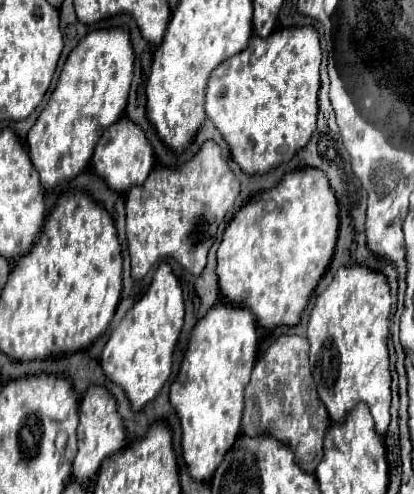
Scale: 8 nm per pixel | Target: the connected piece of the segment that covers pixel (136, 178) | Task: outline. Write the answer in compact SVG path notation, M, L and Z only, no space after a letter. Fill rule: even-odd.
M121 118L111 128L107 128L107 132L103 132L101 140L97 142L91 166L93 166L95 174L101 176L111 190L125 192L131 186L143 184L147 180L149 172L155 166L155 158L153 158L153 150L149 146L143 130L137 124L129 122L127 118Z

